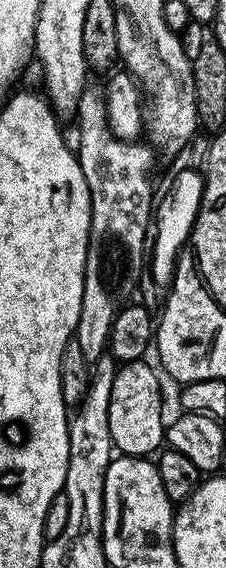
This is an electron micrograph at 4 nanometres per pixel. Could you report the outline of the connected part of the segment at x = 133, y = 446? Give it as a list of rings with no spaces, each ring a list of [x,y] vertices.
[[[125,363],[116,373],[110,394],[110,434],[117,453],[148,458],[153,455],[152,451],[155,453],[165,443],[166,419],[164,408],[160,405],[161,377],[155,367],[152,369],[144,363]]]

